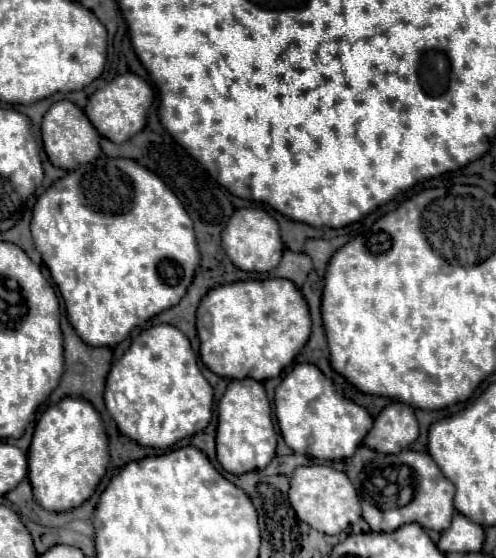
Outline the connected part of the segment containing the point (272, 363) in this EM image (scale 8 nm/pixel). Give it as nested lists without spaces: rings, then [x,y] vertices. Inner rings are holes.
[[[264,279],[264,281],[236,281],[220,285],[208,291],[196,313],[196,329],[200,337],[200,359],[216,375],[228,379],[256,379],[266,381],[279,377],[282,371],[294,363],[300,349],[310,337],[310,313],[302,293],[288,279]]]

